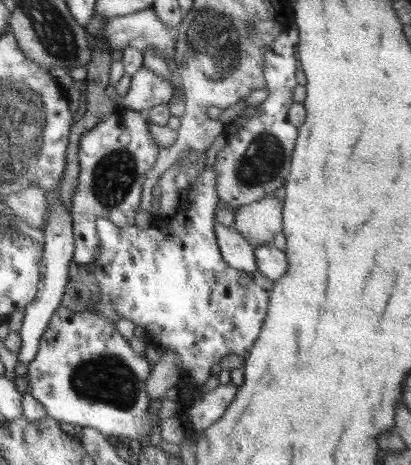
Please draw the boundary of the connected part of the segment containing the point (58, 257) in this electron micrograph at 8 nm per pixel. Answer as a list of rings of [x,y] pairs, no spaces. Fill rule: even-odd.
[[[58,197],[51,205],[50,215],[42,226],[44,241],[42,259],[40,260],[38,291],[34,300],[26,307],[24,320],[20,326],[21,348],[18,351],[18,362],[30,363],[36,356],[40,338],[48,327],[48,322],[54,311],[61,305],[65,286],[69,282],[68,267],[74,255],[74,225],[70,212],[65,208]]]

